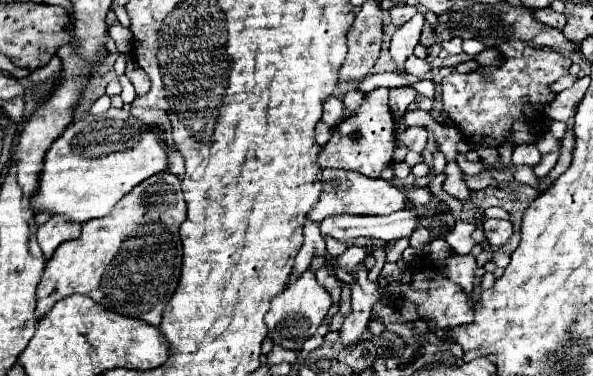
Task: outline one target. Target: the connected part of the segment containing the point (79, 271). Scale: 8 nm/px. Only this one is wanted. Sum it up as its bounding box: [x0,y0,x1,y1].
[36,171,186,327]

